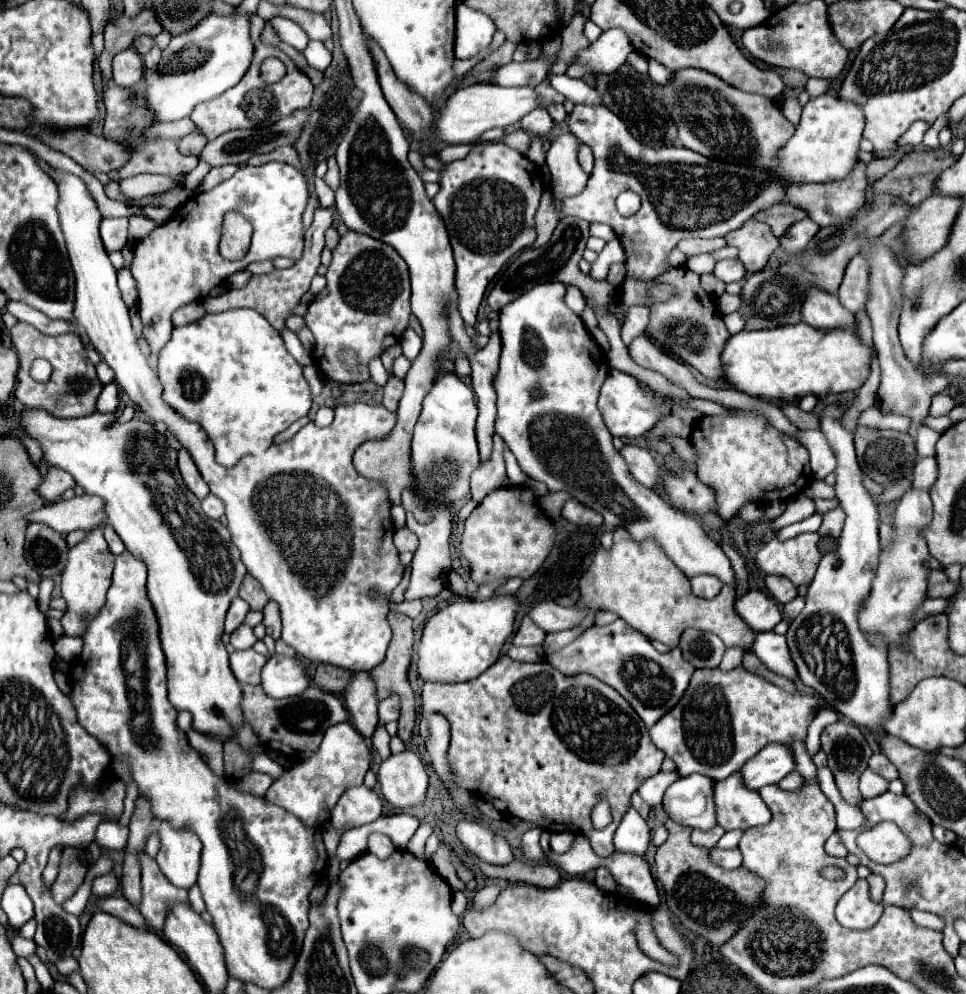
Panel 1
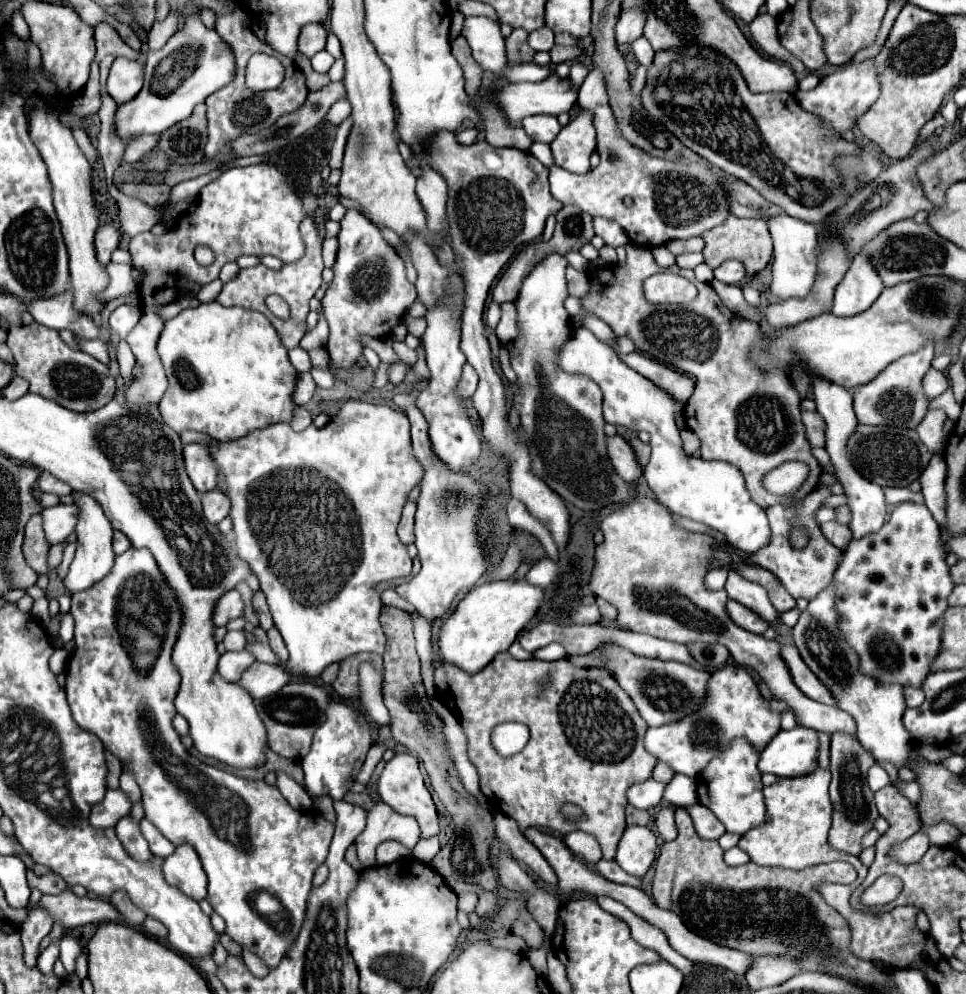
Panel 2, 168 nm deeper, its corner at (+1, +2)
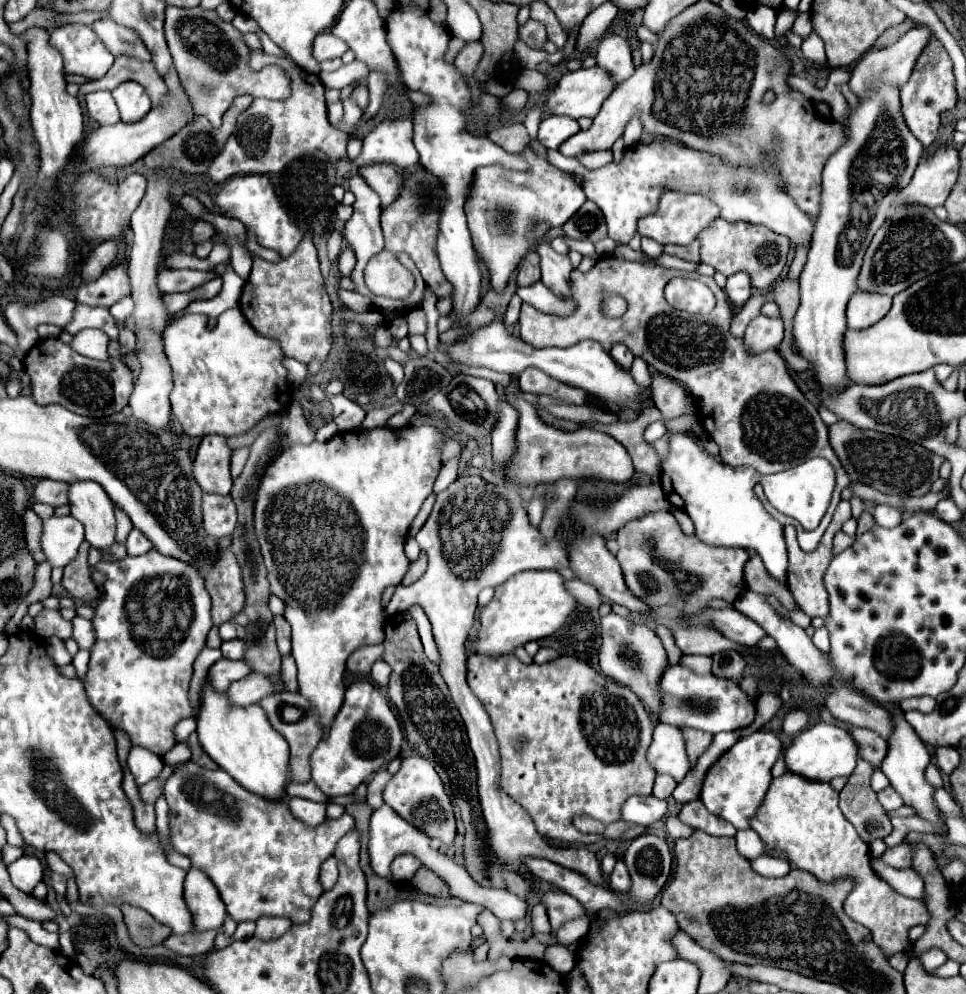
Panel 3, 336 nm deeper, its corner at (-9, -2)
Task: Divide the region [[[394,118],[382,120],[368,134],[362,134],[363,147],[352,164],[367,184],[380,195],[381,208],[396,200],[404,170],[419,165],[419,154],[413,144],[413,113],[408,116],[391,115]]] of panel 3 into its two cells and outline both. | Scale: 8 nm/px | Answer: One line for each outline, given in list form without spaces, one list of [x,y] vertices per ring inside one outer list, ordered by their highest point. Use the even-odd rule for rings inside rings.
[[[413,113],[391,116],[394,118],[386,118],[368,134],[362,134],[362,150],[352,161],[355,170],[380,164],[394,165],[402,170],[419,165],[419,154],[413,144]]]
[[[389,164],[368,165],[358,170],[367,184],[380,195],[381,208],[396,200],[404,170]]]

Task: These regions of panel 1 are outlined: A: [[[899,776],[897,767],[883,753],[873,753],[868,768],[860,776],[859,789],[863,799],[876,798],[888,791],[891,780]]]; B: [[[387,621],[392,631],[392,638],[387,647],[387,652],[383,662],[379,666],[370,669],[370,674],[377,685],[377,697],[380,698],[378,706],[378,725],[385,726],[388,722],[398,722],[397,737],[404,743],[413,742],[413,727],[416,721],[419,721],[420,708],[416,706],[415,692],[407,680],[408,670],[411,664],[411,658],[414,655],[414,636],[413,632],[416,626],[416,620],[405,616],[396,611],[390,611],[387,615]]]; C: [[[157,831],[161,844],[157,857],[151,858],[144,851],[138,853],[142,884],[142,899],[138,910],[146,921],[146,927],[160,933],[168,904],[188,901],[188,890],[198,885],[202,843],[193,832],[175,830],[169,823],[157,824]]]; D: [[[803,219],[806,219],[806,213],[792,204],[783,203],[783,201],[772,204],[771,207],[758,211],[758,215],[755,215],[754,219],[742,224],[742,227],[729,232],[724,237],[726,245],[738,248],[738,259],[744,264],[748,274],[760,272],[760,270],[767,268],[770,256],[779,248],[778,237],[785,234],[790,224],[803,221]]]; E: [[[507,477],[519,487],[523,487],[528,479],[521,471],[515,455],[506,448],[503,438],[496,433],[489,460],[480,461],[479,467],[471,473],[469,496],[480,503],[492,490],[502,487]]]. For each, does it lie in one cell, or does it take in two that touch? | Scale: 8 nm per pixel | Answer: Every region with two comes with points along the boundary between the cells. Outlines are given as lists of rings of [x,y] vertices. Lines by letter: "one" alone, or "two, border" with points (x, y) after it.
A: two, border (868, 767), (879, 774), (889, 781)
B: two, border (380, 701), (392, 693), (399, 698), (397, 721)
C: two, border (156, 858), (156, 864), (160, 871), (174, 885), (187, 891)
D: two, border (754, 219), (763, 221), (777, 237)
E: two, border (505, 446), (502, 455), (505, 473), (508, 476)

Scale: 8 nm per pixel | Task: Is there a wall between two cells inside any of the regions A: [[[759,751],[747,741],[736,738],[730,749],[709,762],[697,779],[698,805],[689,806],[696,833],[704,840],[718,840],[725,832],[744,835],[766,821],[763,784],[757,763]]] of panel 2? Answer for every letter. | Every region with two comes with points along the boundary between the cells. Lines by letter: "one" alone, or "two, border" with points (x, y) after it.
A: two, border (699, 803), (705, 805), (715, 815), (726, 831)

